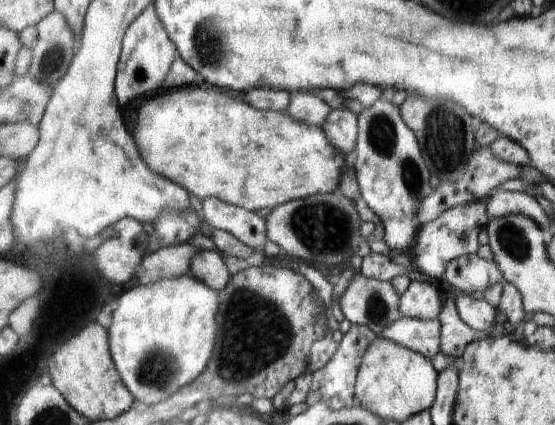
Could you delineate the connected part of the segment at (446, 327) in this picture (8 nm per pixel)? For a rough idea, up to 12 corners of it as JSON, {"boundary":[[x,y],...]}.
{"boundary":[[454,299],[439,315],[440,351],[462,357],[472,341],[489,337],[489,330],[470,328]]}

